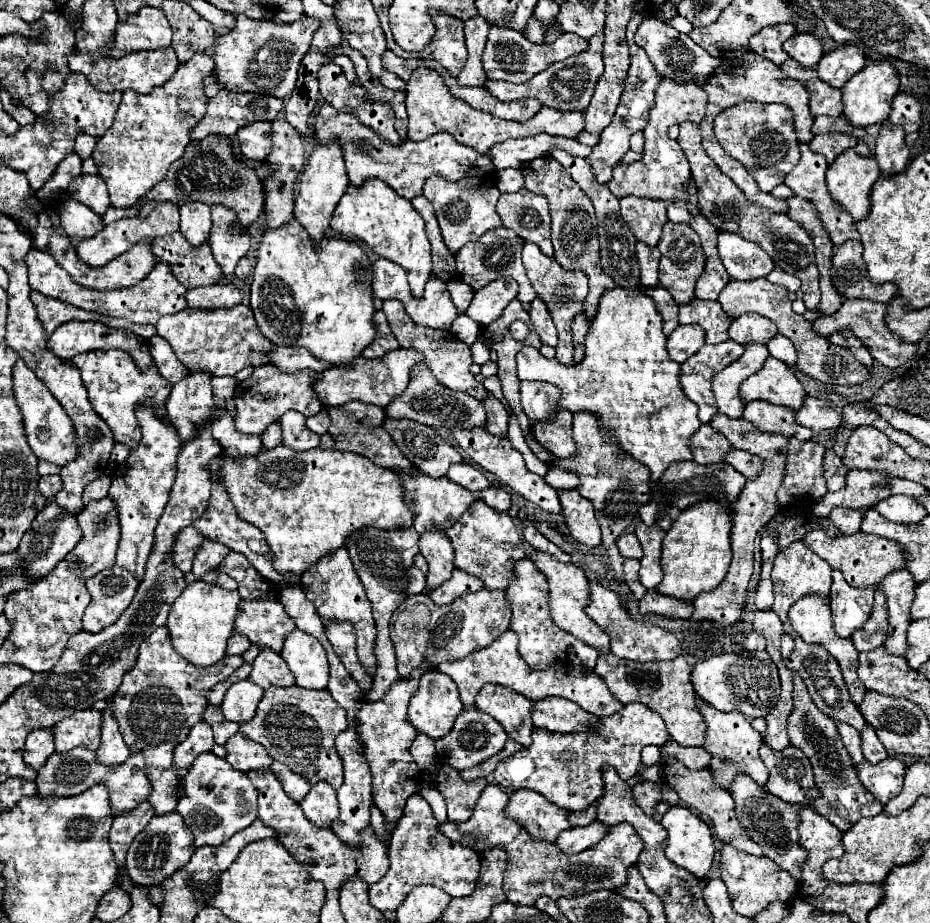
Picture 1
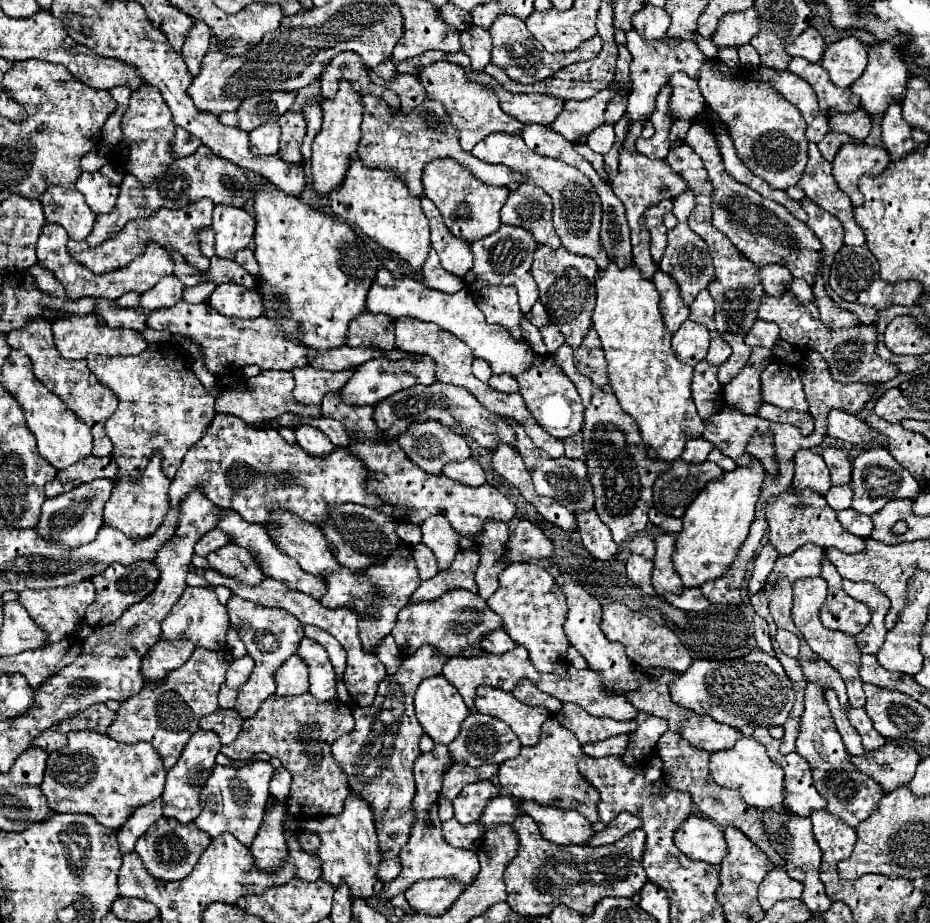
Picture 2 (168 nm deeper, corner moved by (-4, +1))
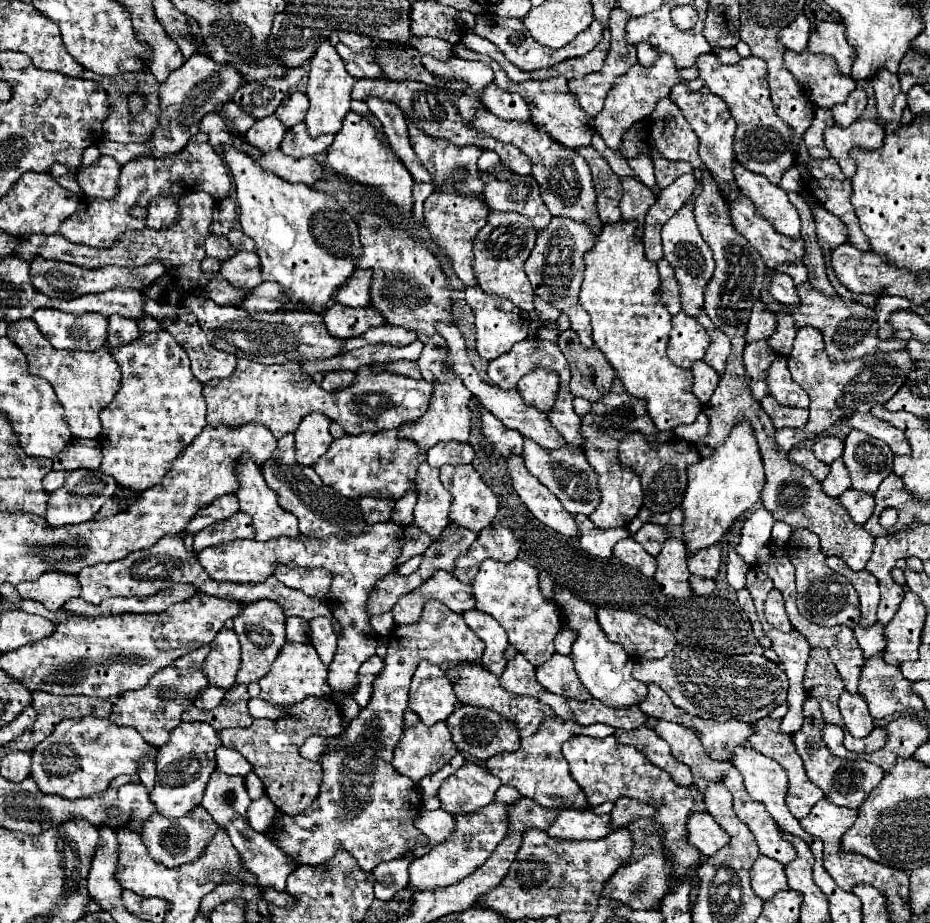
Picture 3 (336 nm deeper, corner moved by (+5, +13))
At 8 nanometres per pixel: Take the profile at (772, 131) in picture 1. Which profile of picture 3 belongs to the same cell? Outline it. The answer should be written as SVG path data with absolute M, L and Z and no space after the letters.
M706 53L700 55L696 67L698 77L704 81L704 87L710 93L718 95L728 105L732 117L736 119L738 125L738 131L734 135L736 161L748 171L762 173L764 177L768 177L770 183L778 185L784 171L788 171L794 165L794 145L792 145L792 127L788 127L788 123L784 123L772 107L766 63L760 57L750 55L734 65L724 65L714 53Z

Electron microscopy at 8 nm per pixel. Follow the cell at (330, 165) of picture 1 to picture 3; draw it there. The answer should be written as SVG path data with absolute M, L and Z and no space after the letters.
M324 41L316 55L310 59L310 73L308 73L308 99L310 99L310 109L306 115L306 127L308 127L308 135L310 137L320 137L320 135L336 135L342 127L342 119L346 117L346 113L350 111L350 93L354 87L356 79L352 75L348 75L348 71L344 69L344 63L340 59L340 55L336 53L336 49Z

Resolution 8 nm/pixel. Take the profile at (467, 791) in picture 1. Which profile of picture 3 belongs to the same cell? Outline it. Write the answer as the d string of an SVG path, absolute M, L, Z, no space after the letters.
M468 761L442 783L438 797L442 801L442 809L464 815L490 805L500 785L500 779L496 779L484 767Z

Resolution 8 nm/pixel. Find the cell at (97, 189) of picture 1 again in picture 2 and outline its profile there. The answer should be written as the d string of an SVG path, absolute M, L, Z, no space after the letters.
M99 171L97 173L81 173L75 189L85 195L87 205L95 213L109 213L115 207L115 199L119 193L119 187L113 185Z

